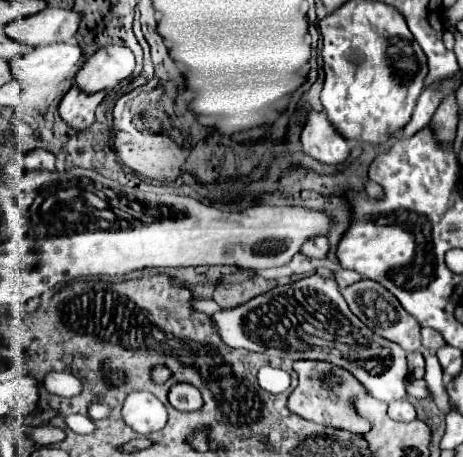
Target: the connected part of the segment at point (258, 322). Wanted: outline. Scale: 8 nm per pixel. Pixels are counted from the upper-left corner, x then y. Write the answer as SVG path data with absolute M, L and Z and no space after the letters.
M313 273L257 295L239 307L221 309L211 315L211 321L215 323L215 333L225 345L231 345L231 349L247 349L287 361L329 361L351 371L379 401L389 403L407 397L407 353L397 343L375 335L367 325L355 319L335 277Z

